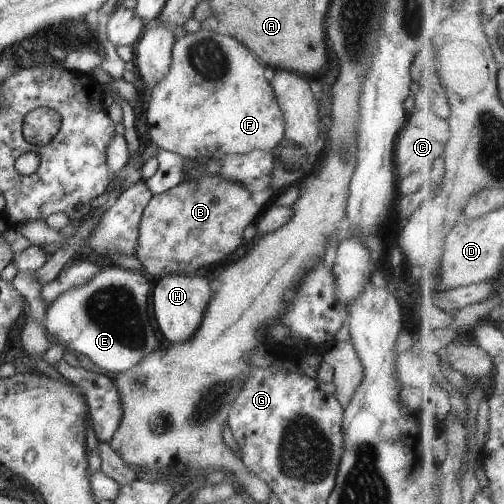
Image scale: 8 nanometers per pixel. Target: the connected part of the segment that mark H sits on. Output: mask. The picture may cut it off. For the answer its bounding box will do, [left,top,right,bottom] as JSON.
[151,274,212,344]

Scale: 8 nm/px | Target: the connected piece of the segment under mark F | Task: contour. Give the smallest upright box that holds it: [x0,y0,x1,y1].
[142,28,283,159]

